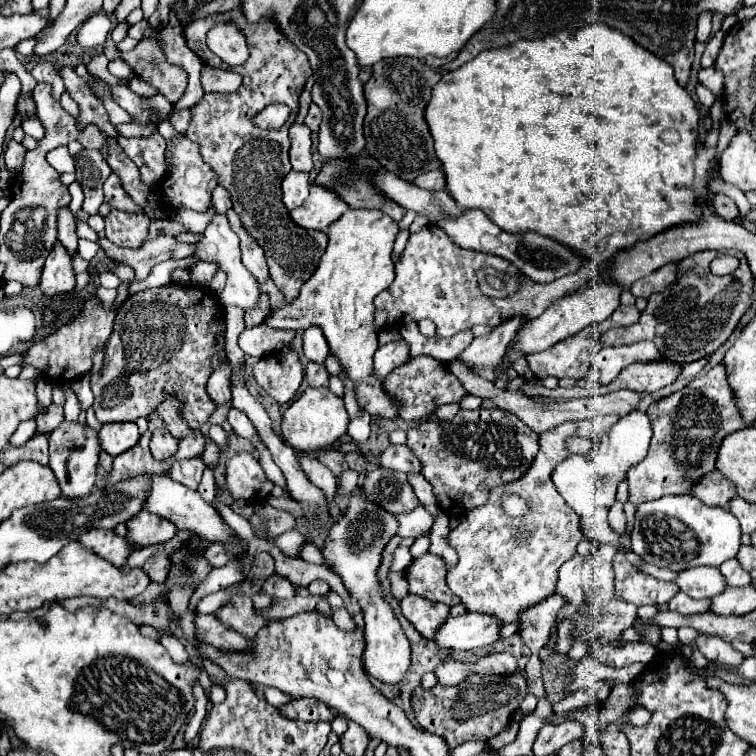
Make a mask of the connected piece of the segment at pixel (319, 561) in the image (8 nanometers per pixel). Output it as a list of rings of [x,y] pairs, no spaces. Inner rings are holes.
[[[308,543],[306,545],[301,552],[301,558],[307,562],[328,567],[328,564],[324,562],[321,551],[314,543]]]

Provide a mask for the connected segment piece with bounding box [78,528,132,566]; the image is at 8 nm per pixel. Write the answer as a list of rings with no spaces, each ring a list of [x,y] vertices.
[[[94,528],[92,532],[84,532],[84,536],[78,538],[86,548],[102,556],[104,560],[122,566],[128,556],[132,554],[132,548],[128,548],[126,538],[114,534],[114,530],[98,530]]]

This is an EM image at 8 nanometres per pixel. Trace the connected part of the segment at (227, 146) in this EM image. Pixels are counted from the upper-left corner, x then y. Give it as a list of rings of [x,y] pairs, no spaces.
[[[234,8],[232,12],[224,12],[220,20],[236,22],[248,40],[250,58],[234,68],[234,72],[244,76],[244,82],[238,92],[232,94],[206,92],[200,104],[192,108],[192,124],[186,138],[200,146],[202,160],[216,172],[218,184],[230,192],[234,210],[240,220],[244,220],[244,230],[264,248],[274,284],[286,296],[286,302],[292,302],[300,292],[300,284],[304,284],[304,280],[308,280],[308,276],[312,276],[318,268],[318,262],[326,250],[326,234],[292,224],[292,218],[282,202],[280,182],[292,170],[288,160],[290,120],[282,126],[282,130],[266,132],[252,124],[252,116],[272,102],[284,102],[292,108],[290,118],[294,122],[298,96],[306,84],[306,78],[312,74],[310,60],[284,36],[284,32],[280,32],[280,26],[272,18],[248,22],[242,8]]]

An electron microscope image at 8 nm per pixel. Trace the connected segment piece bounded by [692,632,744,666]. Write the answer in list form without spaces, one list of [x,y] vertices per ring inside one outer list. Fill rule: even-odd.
[[[700,634],[694,638],[692,642],[694,650],[700,650],[706,658],[726,664],[726,666],[738,666],[744,660],[744,654],[734,650],[730,644],[726,644],[724,640],[716,638],[716,636],[708,636],[708,634]]]

